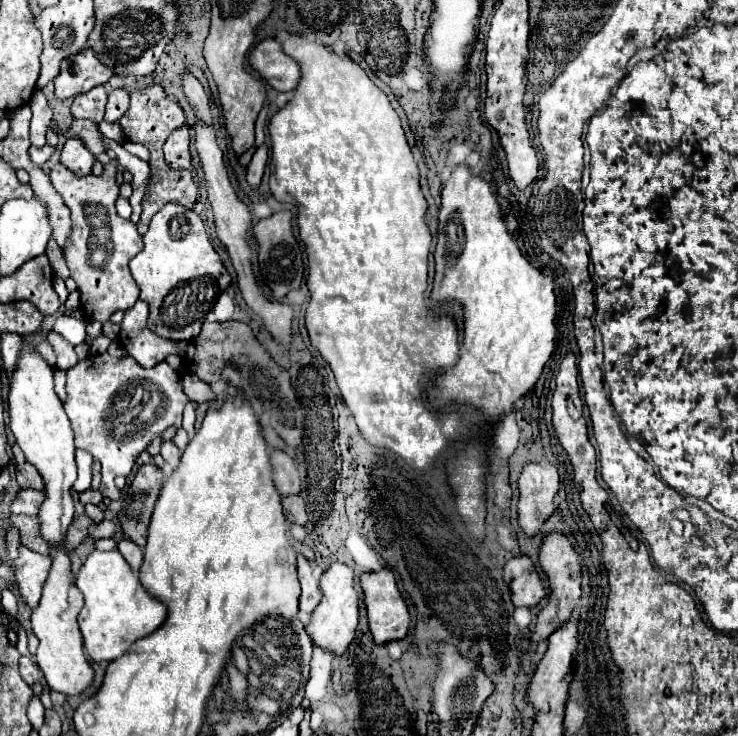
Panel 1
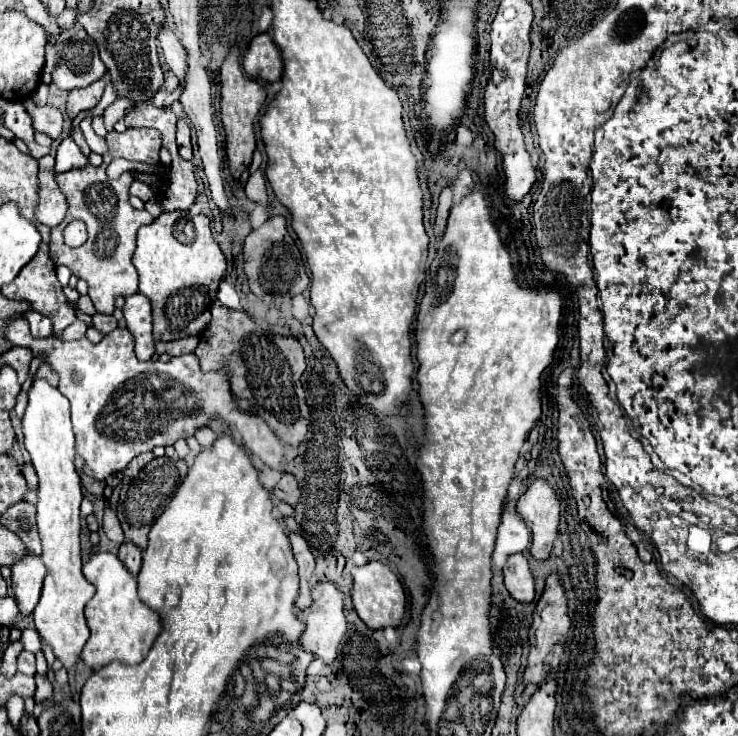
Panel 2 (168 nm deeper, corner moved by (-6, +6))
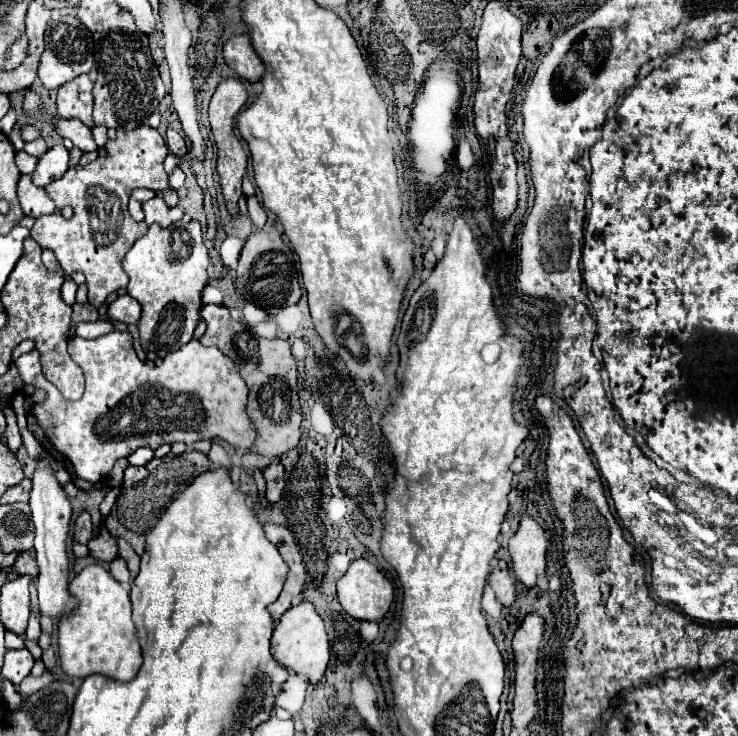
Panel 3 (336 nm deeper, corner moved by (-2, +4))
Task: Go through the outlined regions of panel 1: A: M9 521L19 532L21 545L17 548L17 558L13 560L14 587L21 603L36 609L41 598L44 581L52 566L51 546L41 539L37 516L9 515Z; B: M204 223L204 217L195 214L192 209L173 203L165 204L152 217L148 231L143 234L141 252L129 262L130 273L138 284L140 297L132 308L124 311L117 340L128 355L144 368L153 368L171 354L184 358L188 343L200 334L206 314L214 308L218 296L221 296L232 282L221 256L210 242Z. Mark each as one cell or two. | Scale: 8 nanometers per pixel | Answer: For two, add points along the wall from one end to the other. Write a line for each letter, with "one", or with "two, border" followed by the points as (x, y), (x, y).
A: two, border (21, 545), (23, 544), (40, 554), (48, 555)
B: two, border (138, 299), (142, 299), (148, 306), (146, 325), (152, 331), (165, 339), (187, 343)

